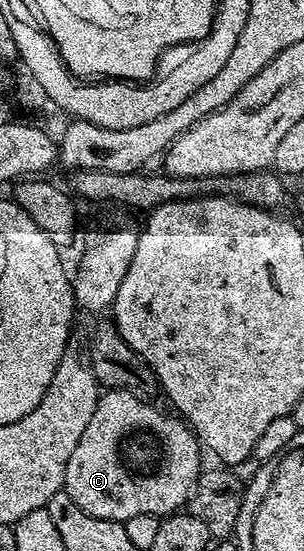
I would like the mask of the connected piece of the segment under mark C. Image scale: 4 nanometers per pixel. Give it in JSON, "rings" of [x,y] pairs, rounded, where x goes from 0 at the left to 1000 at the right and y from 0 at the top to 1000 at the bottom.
{"rings":[[[365,706],[355,713],[349,708],[329,719],[293,775],[280,775],[266,797],[253,797],[253,811],[240,811],[240,826],[227,826],[207,871],[207,887],[227,906],[240,906],[280,935],[398,947],[438,942],[438,935],[503,935],[533,942],[592,929],[625,911],[661,857],[661,802],[599,757],[553,750],[533,750],[516,737],[467,728],[418,706]]]}

